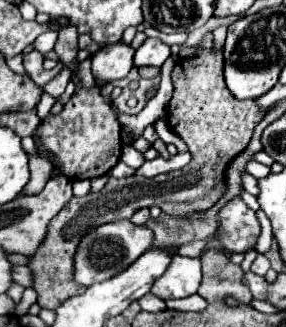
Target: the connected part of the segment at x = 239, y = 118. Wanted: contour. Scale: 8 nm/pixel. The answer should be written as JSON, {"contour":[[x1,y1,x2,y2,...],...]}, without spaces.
{"contour":[[208,34,200,42,200,52,194,58,178,60,172,72,174,96,168,106,168,118,170,126,174,126,172,130,188,144,188,150,192,152,192,162,188,166,154,178,144,178,144,176,110,178,100,192,88,194,84,198,74,196,50,220,46,238,28,264,34,276,32,288,42,298,42,308,54,310,66,298,74,296,74,282,72,282,74,252,80,238,94,226,130,218,140,208,152,208,152,206,158,206,162,208,162,212,172,216,186,216,188,212,210,208,224,194,226,164,246,148,254,126,262,120,266,110,256,108,254,100,242,102,230,96,224,84,222,68,224,68,222,50,212,52,212,34]]}

